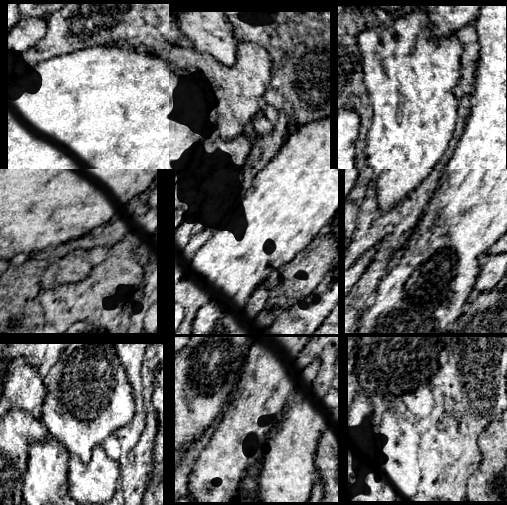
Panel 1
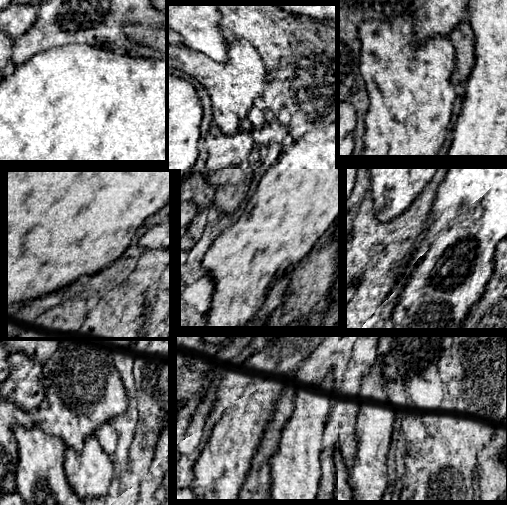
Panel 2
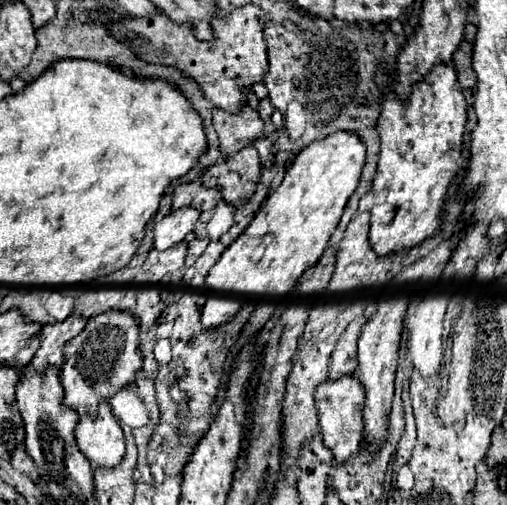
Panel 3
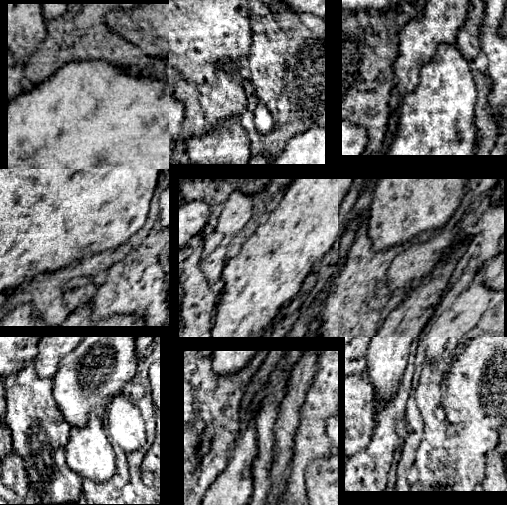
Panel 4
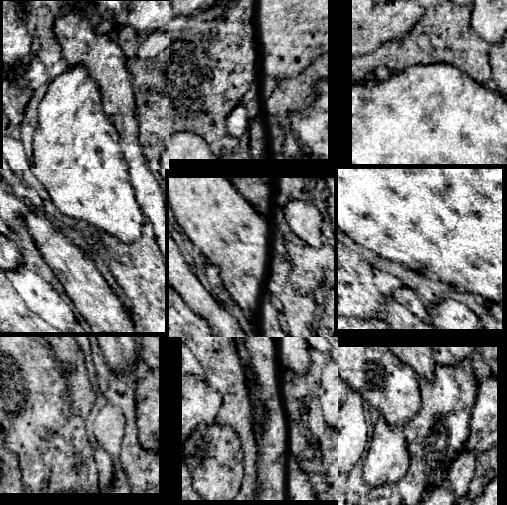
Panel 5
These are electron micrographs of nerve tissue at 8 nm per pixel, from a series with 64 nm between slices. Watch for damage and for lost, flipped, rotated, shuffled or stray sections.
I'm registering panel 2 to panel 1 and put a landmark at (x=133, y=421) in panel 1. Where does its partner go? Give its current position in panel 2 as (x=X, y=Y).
(x=124, y=419)

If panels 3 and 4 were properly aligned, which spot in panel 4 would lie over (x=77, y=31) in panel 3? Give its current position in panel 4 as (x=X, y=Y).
(x=85, y=25)

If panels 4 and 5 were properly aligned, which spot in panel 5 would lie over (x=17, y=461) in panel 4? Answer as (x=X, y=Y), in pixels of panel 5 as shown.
(x=459, y=472)

